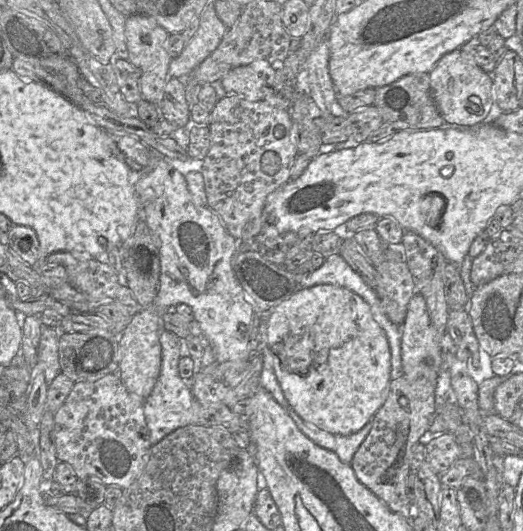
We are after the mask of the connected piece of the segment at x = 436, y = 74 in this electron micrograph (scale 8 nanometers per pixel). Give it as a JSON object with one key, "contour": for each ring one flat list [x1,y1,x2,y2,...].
{"contour":[[455,50,442,56,429,72,433,99,441,113,445,125,449,127,473,127,485,122,489,115,493,98,493,79,476,65,462,50]]}

